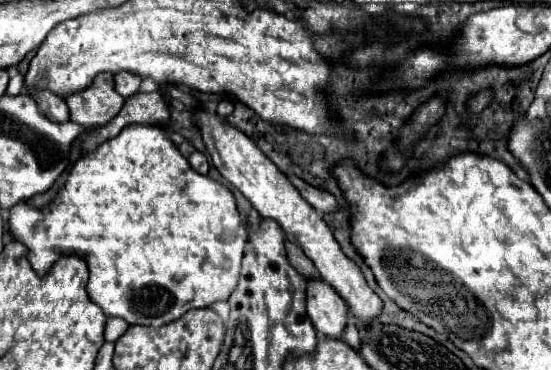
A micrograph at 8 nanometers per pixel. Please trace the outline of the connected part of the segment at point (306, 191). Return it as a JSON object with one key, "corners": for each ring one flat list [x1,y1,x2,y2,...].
{"corners":[[287,175,287,177,289,177,289,181,293,183,293,187,301,193,301,197,307,199,307,203,309,203,313,209,317,209,317,211,321,211,321,213,329,213,329,211,333,211,333,209,337,207,335,197,333,197,331,193,321,191,321,189,315,189,315,187,307,185,305,181,301,181,301,179,295,177,295,175]]}

